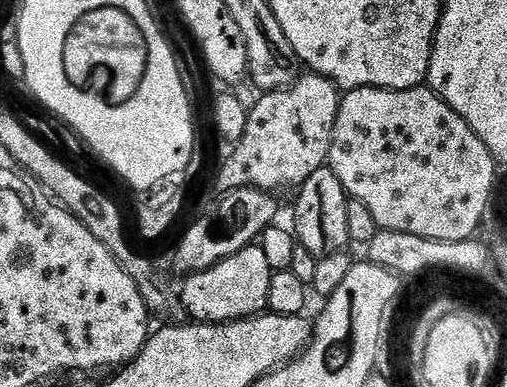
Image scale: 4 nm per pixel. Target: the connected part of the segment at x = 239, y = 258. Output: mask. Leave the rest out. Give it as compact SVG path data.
M252 244L202 273L189 274L180 286L182 305L198 323L241 321L243 317L256 317L266 309L271 272L261 244Z

